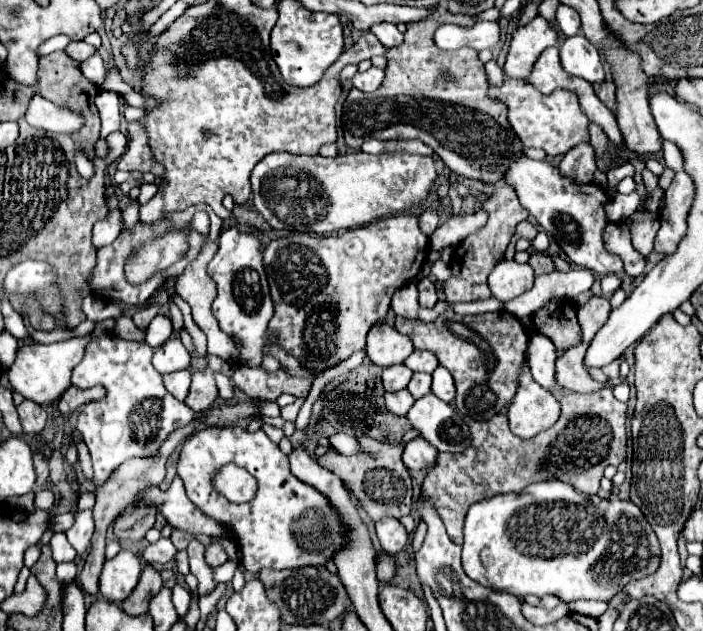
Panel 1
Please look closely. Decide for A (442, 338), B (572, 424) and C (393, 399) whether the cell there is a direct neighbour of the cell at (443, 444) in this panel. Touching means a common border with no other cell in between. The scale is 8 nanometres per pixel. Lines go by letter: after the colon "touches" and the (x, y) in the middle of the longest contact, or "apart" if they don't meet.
A: touches (458, 411)
B: touches (470, 441)
C: touches (410, 407)

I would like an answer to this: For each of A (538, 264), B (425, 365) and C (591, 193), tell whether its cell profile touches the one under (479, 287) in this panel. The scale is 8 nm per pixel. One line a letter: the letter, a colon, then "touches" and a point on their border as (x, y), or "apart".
A: apart
B: apart
C: touches (517, 196)

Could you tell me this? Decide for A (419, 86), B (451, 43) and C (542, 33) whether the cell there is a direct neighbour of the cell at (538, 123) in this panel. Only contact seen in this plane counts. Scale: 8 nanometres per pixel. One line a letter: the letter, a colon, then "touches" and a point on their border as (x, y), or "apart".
A: touches (507, 115)
B: apart
C: touches (516, 79)

